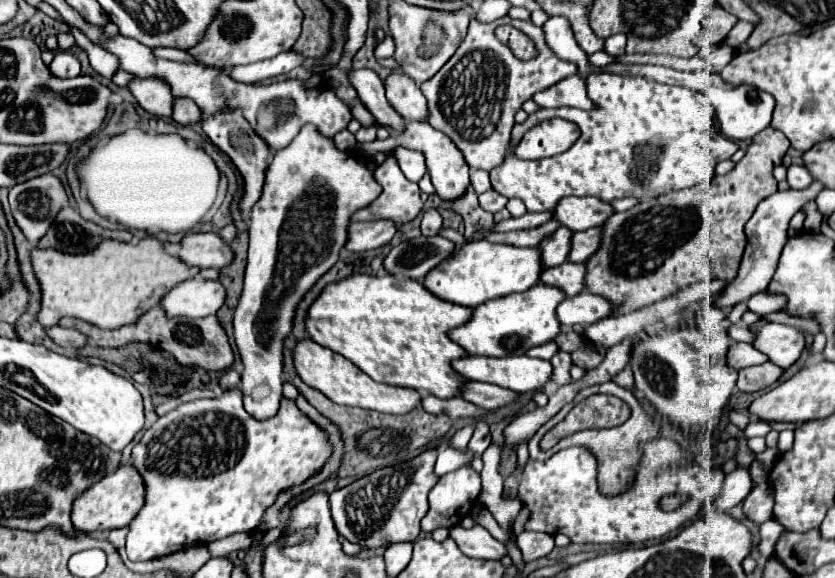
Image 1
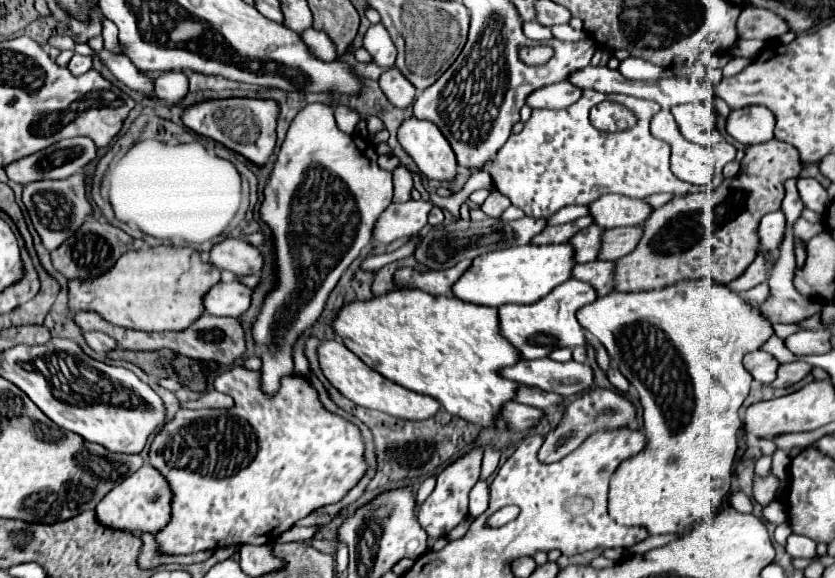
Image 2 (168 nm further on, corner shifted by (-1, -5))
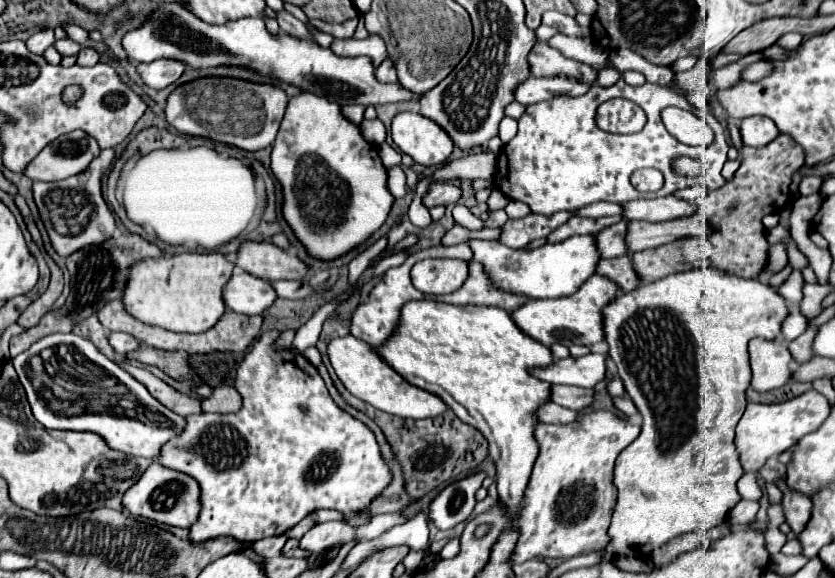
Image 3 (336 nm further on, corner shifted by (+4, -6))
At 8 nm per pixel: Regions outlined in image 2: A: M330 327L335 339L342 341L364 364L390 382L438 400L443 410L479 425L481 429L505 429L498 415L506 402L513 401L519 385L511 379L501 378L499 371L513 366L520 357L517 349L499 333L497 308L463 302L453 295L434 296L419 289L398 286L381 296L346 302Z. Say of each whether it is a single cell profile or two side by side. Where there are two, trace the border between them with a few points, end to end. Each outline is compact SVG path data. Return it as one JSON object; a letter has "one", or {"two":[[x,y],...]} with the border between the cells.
{"A":"one"}

